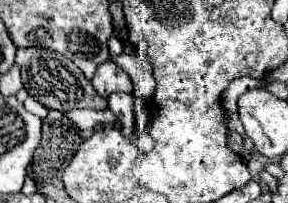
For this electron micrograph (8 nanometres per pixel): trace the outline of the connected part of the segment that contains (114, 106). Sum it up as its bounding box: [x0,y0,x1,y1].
[108,94,136,140]

